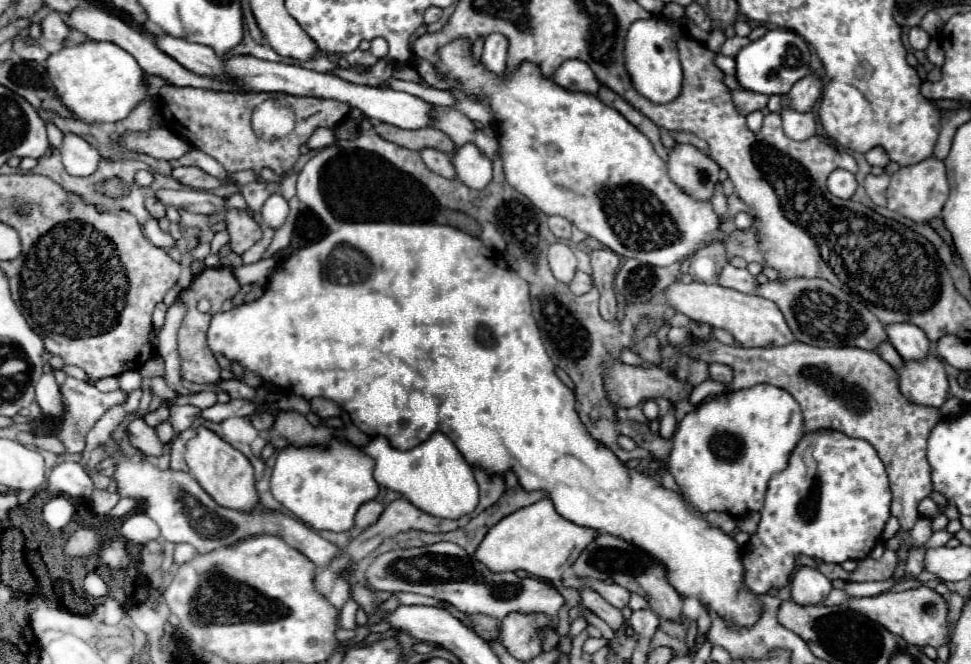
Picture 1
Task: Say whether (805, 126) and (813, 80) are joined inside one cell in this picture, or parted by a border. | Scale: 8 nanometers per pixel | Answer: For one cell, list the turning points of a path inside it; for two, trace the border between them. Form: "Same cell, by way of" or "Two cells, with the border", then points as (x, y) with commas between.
Two cells, with the border (784, 98), (788, 98), (788, 100), (790, 101), (790, 106), (796, 112), (806, 113), (815, 111)

